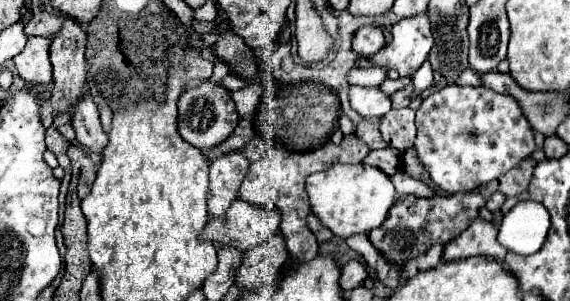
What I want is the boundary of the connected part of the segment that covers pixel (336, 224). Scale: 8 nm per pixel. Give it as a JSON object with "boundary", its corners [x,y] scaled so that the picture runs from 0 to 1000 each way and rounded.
{"boundary":[[[586,545],[568,571],[544,578],[537,591],[537,645],[544,658],[547,711],[554,711],[561,744],[596,791],[642,777],[663,757],[695,664],[684,591],[674,571],[663,571],[663,558],[649,558],[642,545]]]}

